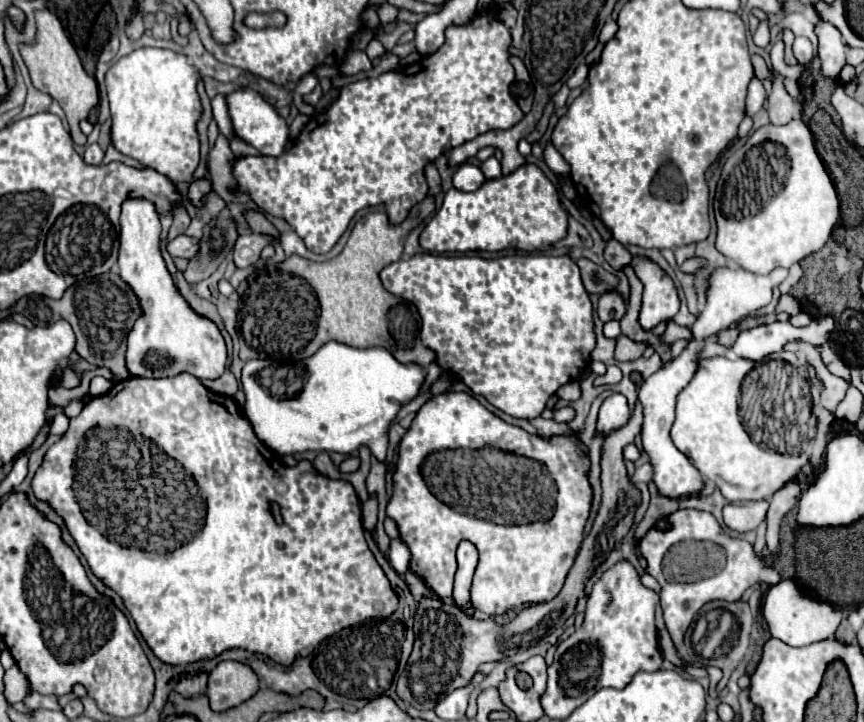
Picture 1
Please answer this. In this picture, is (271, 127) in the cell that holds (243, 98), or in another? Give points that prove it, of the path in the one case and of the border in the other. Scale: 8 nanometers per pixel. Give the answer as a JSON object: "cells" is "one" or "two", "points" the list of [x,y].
{"cells":"one","points":[[272,126]]}

